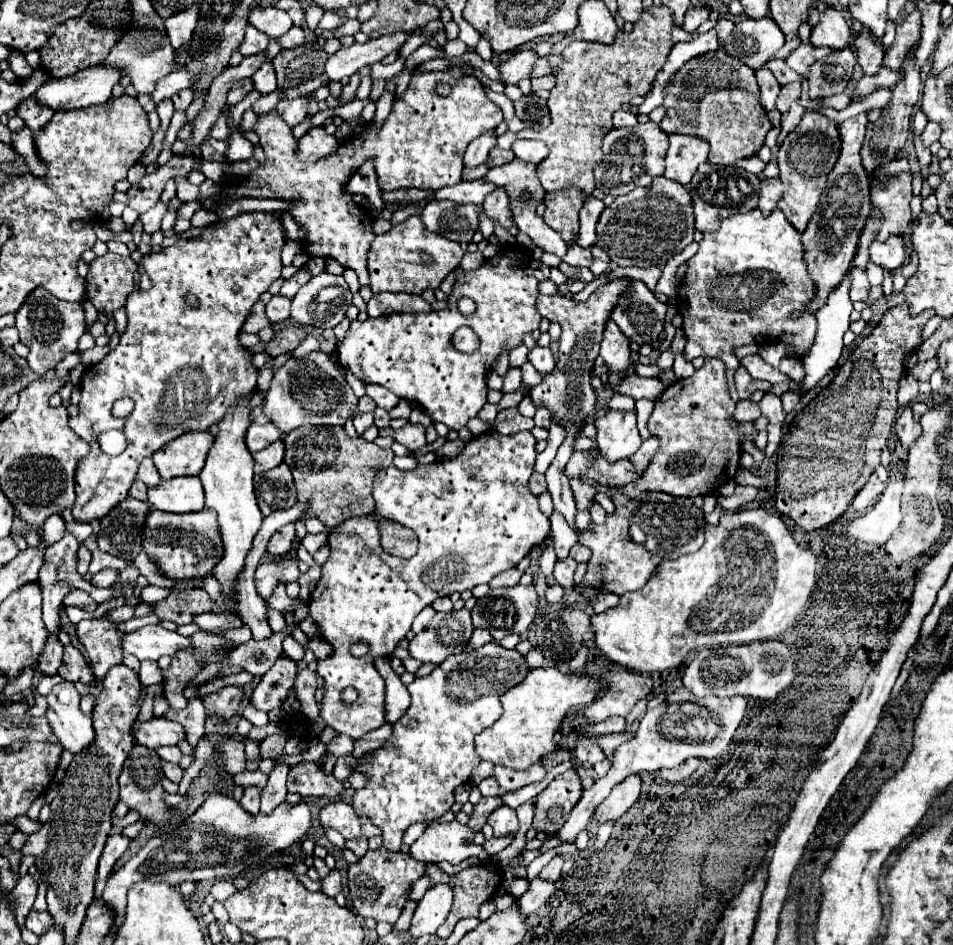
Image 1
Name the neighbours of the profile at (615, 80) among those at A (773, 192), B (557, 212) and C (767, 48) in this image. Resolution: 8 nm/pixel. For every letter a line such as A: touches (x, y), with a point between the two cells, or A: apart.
A: apart
B: touches (569, 186)
C: apart

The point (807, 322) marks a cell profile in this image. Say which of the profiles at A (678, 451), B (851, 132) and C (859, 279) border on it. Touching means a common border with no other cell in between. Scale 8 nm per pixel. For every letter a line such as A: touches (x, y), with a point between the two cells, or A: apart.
A: touches (725, 375)
B: touches (809, 276)
C: apart

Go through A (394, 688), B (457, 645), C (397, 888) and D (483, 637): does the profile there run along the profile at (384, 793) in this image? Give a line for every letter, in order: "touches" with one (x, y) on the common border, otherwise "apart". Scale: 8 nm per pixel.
A: touches (408, 705)
B: touches (450, 655)
C: touches (390, 850)
D: touches (478, 648)

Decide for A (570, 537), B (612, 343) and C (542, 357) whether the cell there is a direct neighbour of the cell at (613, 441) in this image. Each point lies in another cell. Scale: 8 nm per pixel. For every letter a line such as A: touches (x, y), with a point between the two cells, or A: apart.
A: apart
B: apart
C: apart

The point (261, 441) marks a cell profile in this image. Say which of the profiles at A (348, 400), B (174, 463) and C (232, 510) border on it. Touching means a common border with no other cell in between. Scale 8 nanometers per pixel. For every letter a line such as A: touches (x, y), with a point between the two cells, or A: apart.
A: touches (277, 427)
B: apart
C: touches (245, 440)

